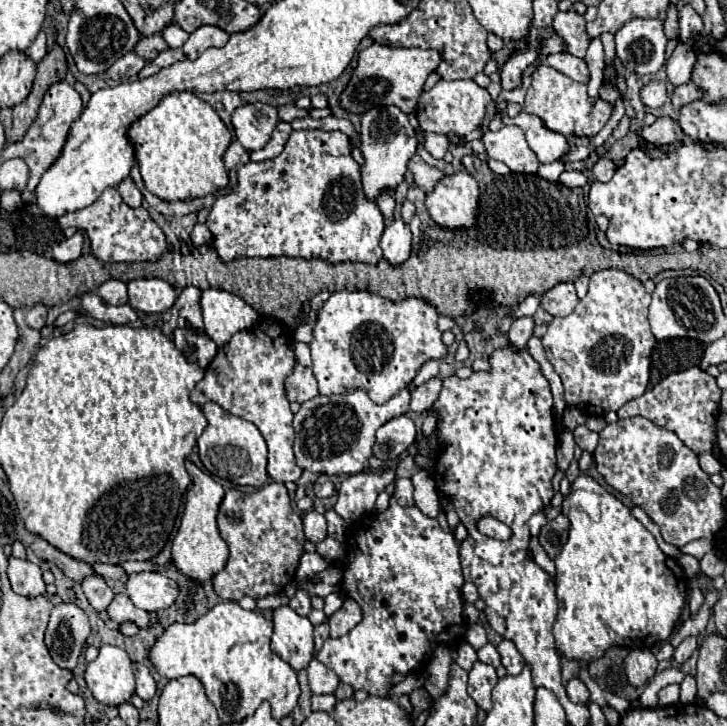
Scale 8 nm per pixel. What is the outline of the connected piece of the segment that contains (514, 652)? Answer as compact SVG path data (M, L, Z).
M501 640L497 646L497 652L501 654L501 662L507 668L507 674L519 674L523 670L525 666L523 656L519 654L519 650L511 640Z

